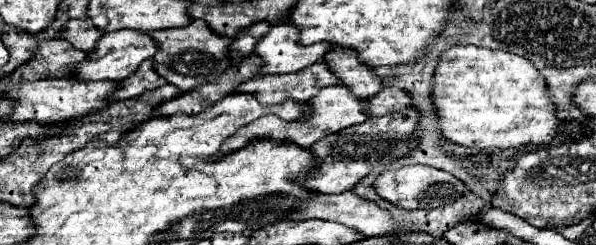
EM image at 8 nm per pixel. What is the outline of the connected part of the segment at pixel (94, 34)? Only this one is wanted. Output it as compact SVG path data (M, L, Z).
M71 19L71 23L67 23L67 27L63 27L61 37L65 37L73 47L79 47L81 51L91 53L95 49L95 43L103 37L103 31L93 27L93 23L89 19L85 19L85 21Z

